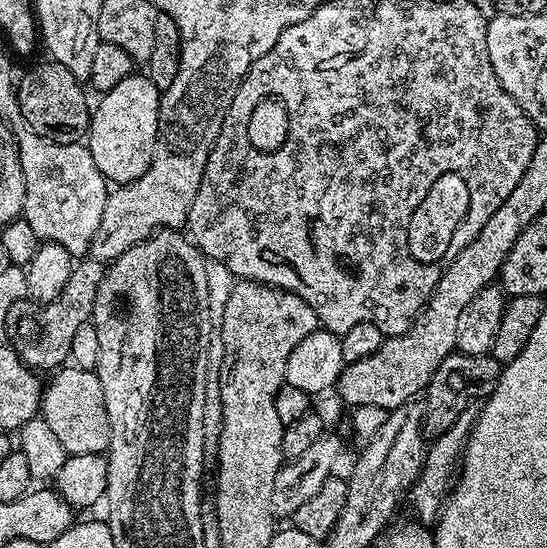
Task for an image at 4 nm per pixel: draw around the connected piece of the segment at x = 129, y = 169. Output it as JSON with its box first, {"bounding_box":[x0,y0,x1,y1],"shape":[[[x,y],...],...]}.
{"bounding_box":[85,75,160,187],"shape":[[[132,75],[121,79],[121,83],[117,83],[117,87],[113,87],[113,91],[104,93],[98,98],[99,106],[96,104],[91,114],[91,127],[85,144],[91,150],[93,163],[97,163],[97,167],[108,182],[122,187],[131,181],[141,179],[141,175],[145,175],[145,171],[149,171],[159,130],[160,96],[160,89],[151,82],[150,77]]]}

